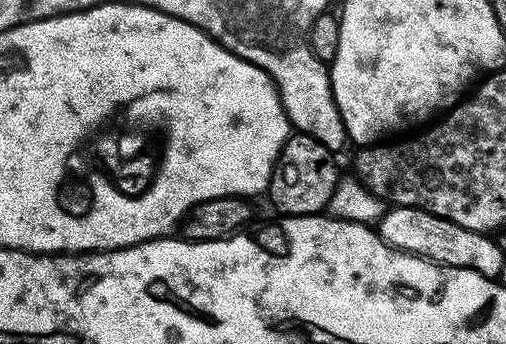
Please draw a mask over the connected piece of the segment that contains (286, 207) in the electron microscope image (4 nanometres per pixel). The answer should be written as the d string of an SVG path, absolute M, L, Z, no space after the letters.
M296 131L288 138L282 147L280 158L272 168L272 178L268 180L266 197L272 200L277 214L285 217L311 217L320 215L328 208L336 185L342 178L342 172L334 158L333 150L318 143L310 135Z

